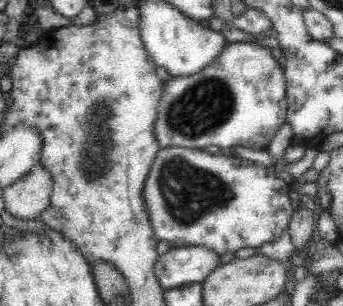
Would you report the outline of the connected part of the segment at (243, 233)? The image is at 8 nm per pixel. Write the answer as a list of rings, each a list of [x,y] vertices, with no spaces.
[[[165,147],[157,151],[146,175],[142,198],[157,241],[168,242],[172,249],[202,246],[222,256],[242,248],[259,248],[279,238],[294,215],[290,201],[291,184],[275,171],[275,166],[264,167],[245,158],[226,159],[203,149]]]

